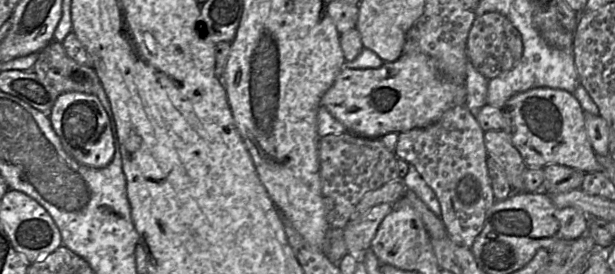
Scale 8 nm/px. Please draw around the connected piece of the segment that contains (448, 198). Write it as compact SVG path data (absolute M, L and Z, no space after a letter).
M456 105L445 111L436 122L429 126L399 133L394 149L397 158L414 166L434 191L441 207L439 217L451 239L456 244L469 249L481 232L488 211L496 202L488 174L488 153L484 133L476 119L476 114L473 114L465 105Z

